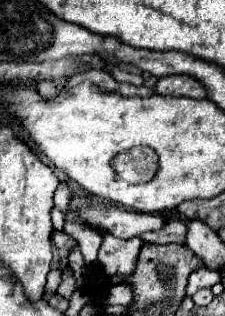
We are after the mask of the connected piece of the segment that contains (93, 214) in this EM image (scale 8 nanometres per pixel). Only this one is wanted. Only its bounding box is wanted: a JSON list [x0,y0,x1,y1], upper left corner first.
[78,204,164,240]

